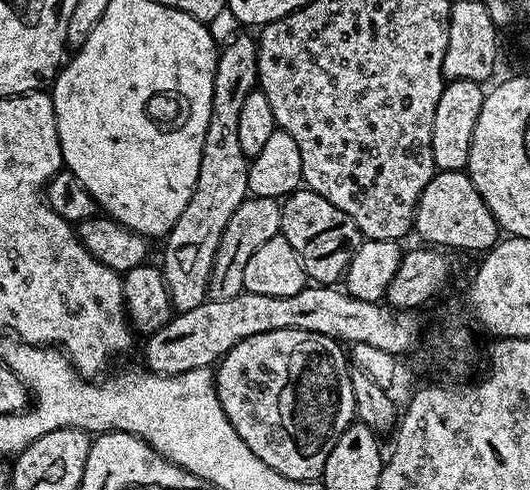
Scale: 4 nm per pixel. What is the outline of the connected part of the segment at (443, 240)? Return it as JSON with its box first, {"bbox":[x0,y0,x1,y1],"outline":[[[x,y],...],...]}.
{"bbox":[414,171,501,251],"outline":[[[439,171],[435,178],[421,191],[415,208],[414,232],[424,237],[431,247],[442,247],[448,251],[479,249],[486,251],[501,240],[501,230],[494,215],[489,211],[485,199],[463,171]]]}

